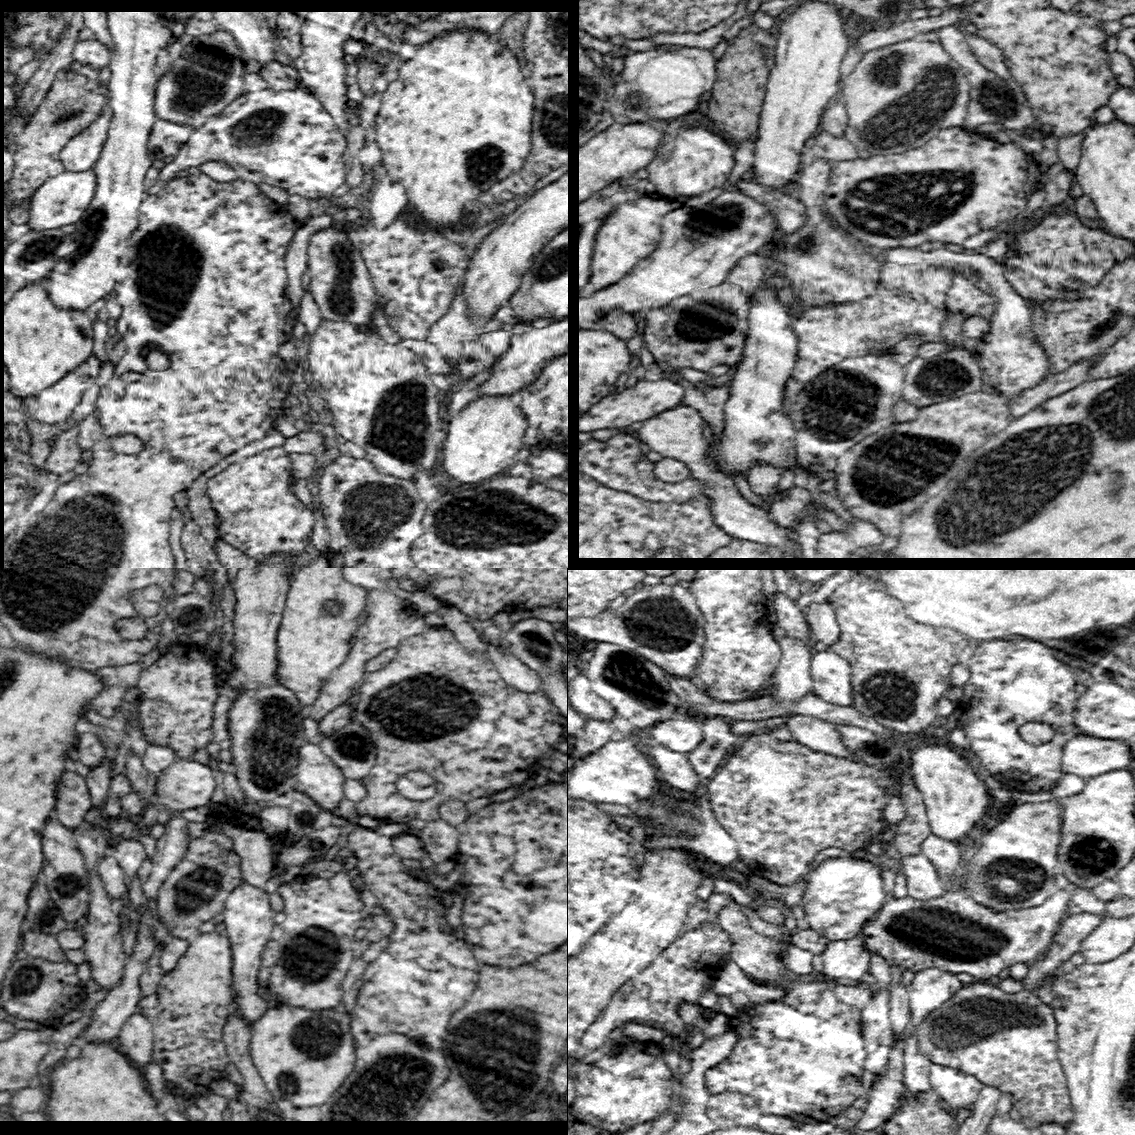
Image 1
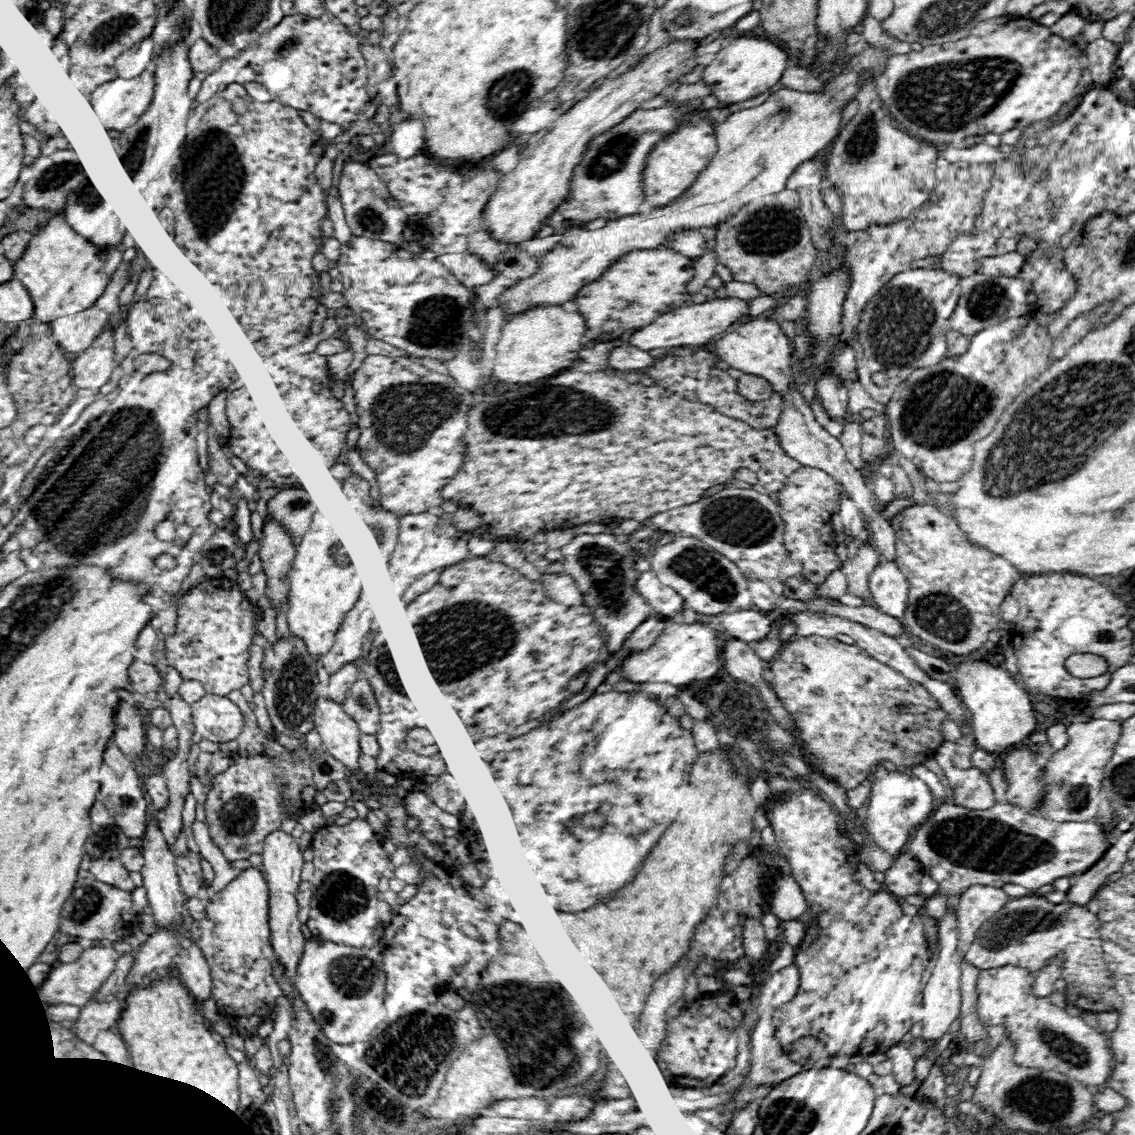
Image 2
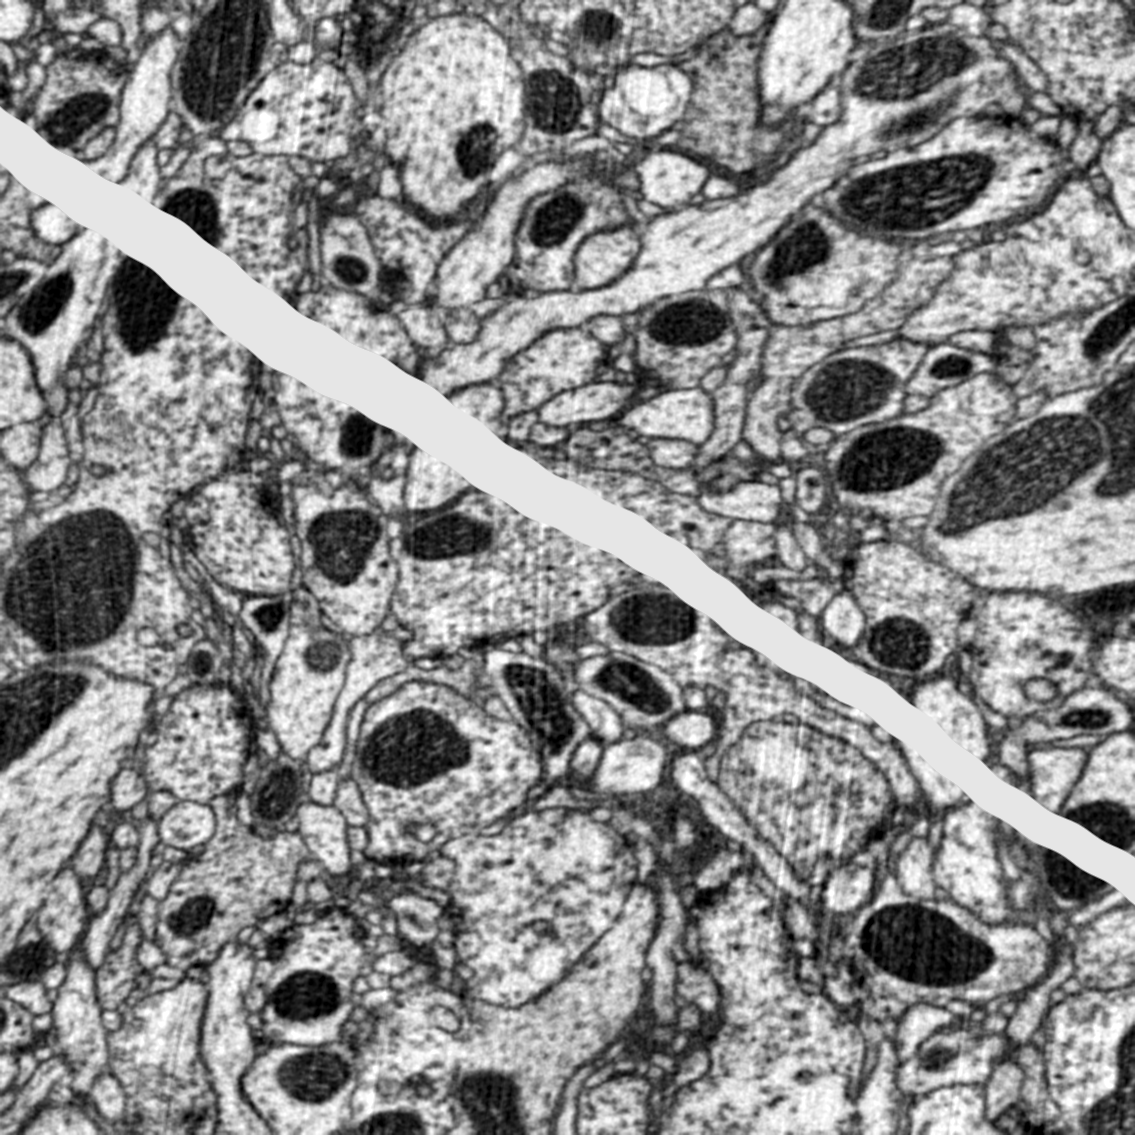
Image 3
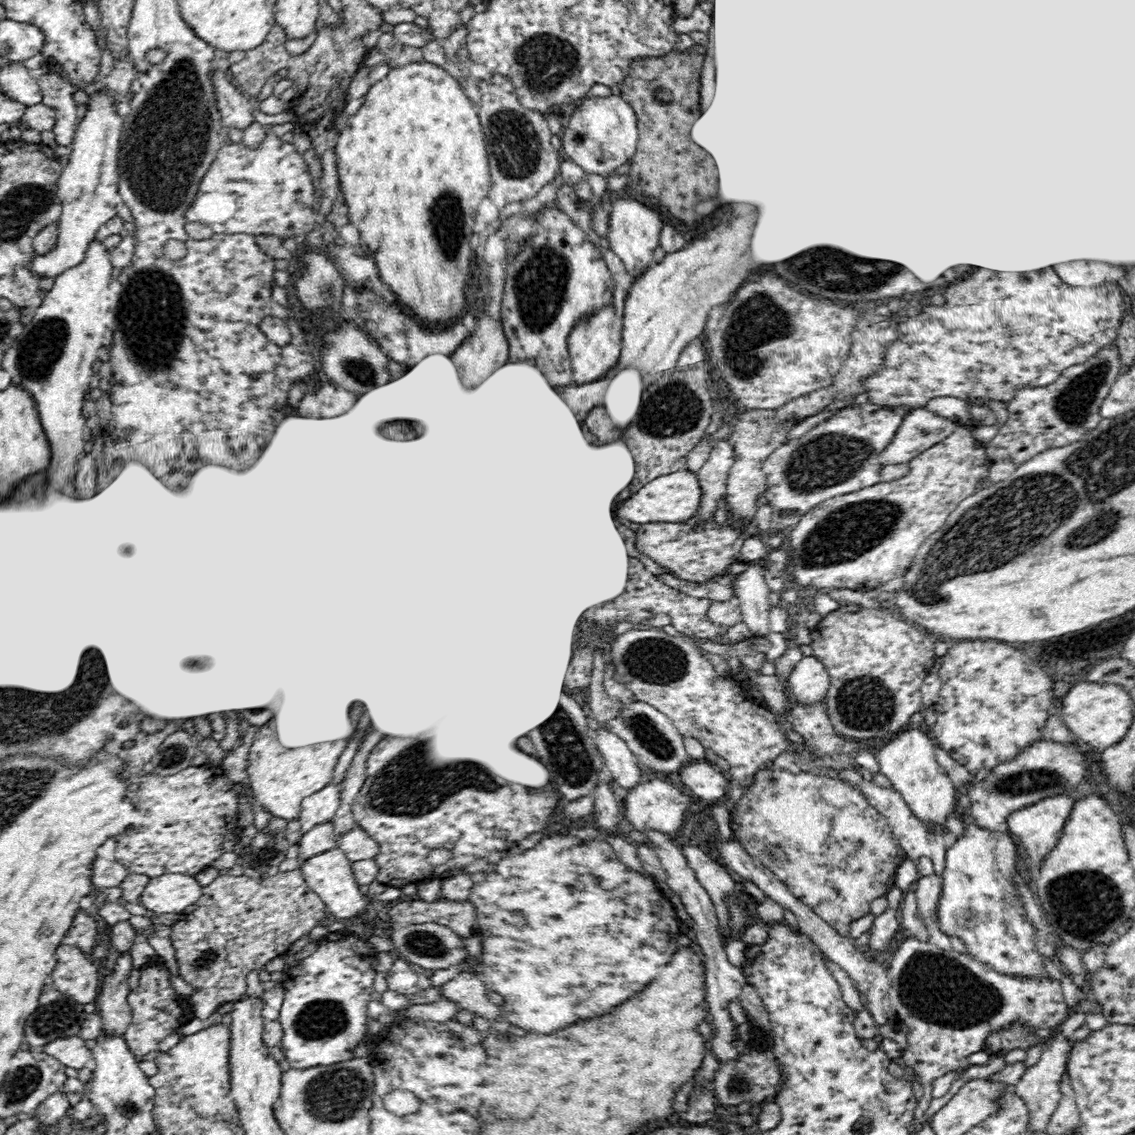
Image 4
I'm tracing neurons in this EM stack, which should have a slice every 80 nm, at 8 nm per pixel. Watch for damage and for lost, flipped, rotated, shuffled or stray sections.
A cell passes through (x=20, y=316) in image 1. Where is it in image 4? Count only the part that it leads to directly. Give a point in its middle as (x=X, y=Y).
(x=9, y=430)

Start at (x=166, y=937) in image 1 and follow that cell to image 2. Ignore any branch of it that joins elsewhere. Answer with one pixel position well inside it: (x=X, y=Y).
(x=224, y=873)

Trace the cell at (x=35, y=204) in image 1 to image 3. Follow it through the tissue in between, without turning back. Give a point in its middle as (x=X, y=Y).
(x=144, y=104)

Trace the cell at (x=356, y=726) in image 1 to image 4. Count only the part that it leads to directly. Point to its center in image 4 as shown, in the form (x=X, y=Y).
(x=360, y=848)

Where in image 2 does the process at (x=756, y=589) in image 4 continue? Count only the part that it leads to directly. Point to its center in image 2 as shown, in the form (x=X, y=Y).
(x=850, y=515)

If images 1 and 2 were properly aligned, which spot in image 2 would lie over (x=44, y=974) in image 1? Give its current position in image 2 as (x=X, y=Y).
(x=107, y=891)

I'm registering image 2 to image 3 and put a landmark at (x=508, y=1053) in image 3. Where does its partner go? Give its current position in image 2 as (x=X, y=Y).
(x=541, y=975)

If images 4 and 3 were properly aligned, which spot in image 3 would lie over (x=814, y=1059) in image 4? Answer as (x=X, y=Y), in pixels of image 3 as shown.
(x=751, y=1004)

